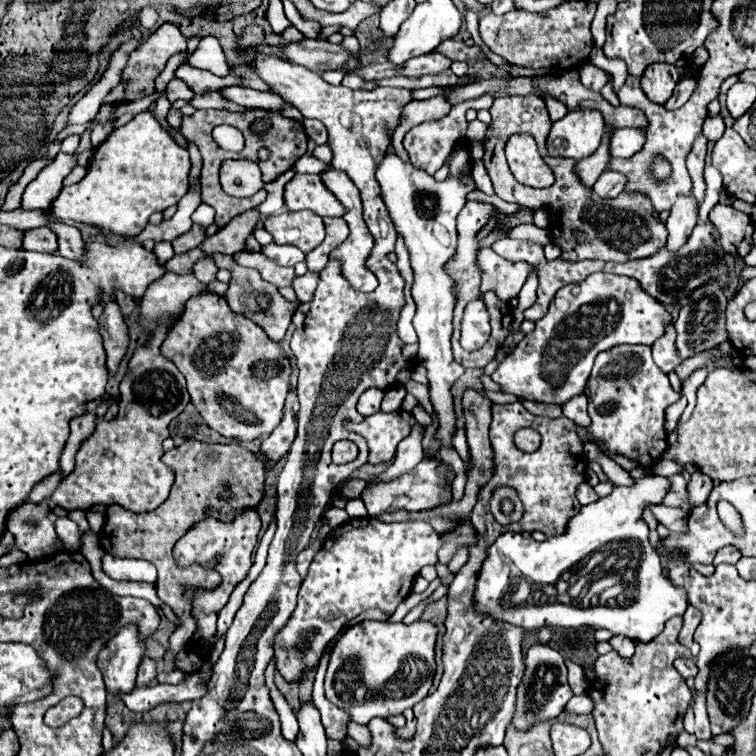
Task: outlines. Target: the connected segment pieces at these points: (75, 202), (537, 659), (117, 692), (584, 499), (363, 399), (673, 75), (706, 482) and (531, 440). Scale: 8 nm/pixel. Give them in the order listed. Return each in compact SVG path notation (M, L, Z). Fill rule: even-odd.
M148 112L136 114L128 124L114 128L112 134L94 148L84 180L64 186L52 202L52 214L58 220L82 222L106 232L136 236L154 212L162 212L188 192L190 158L188 150L180 148L158 120Z
M534 644L524 658L526 670L522 676L522 684L518 684L516 692L516 710L512 718L512 726L518 730L524 730L542 722L542 720L552 720L560 716L564 710L566 702L572 698L572 690L566 680L566 664L564 658L558 650L546 646L546 644Z
M124 626L100 652L98 668L102 670L110 696L118 698L136 688L136 670L144 652L146 648L138 640L138 630L134 626Z
M584 482L582 486L578 486L576 496L578 496L578 500L580 500L580 504L582 504L582 506L586 506L586 504L590 504L598 498L598 496L594 494L594 488L592 488L588 482Z
M370 388L370 390L366 390L366 392L360 396L356 408L358 408L358 412L360 412L362 416L370 416L370 414L374 414L374 412L380 410L382 398L384 398L384 392L382 392L382 390Z
M664 62L650 64L650 68L646 68L642 76L644 94L656 104L666 104L682 72L684 72L682 68L676 68L672 64L664 64Z
M696 470L687 485L690 504L693 507L704 504L713 487L713 480L700 470Z
M530 428L520 430L514 440L516 440L518 448L522 448L522 450L526 450L526 452L534 452L534 450L540 446L540 434L534 432L534 430L530 430Z

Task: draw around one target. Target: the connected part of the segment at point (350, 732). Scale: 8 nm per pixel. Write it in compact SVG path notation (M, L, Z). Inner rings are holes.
M349 722L347 725L347 735L354 738L359 744L368 748L371 742L371 736L368 728L363 725Z

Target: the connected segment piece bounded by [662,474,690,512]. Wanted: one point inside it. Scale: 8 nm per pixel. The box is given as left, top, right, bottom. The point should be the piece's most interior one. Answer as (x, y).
(677, 496)

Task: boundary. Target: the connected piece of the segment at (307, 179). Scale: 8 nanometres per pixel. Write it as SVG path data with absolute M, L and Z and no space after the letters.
M296 174L284 186L284 204L288 210L312 210L318 216L344 214L344 206L322 184L320 174Z

